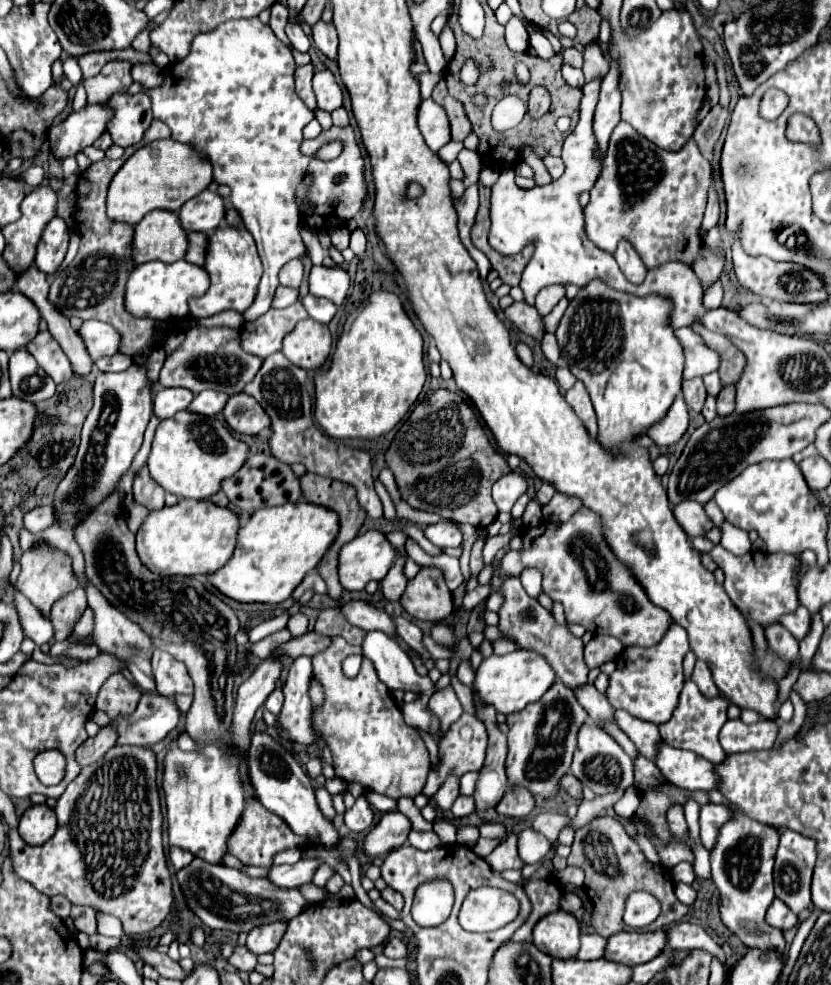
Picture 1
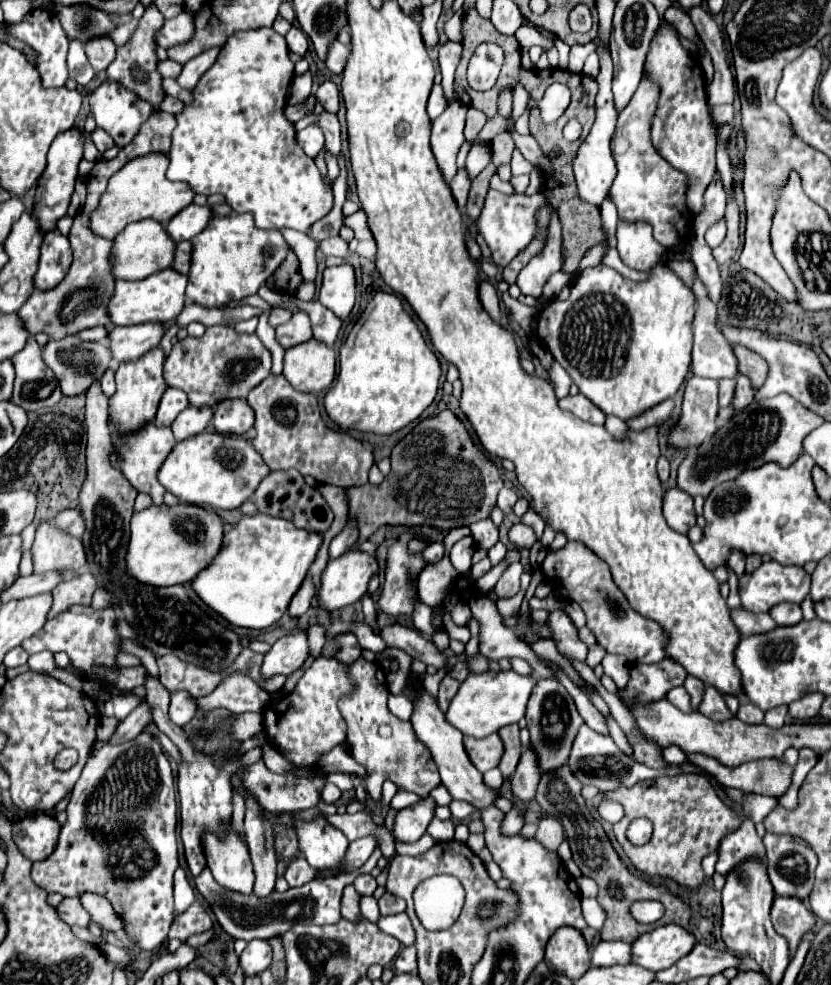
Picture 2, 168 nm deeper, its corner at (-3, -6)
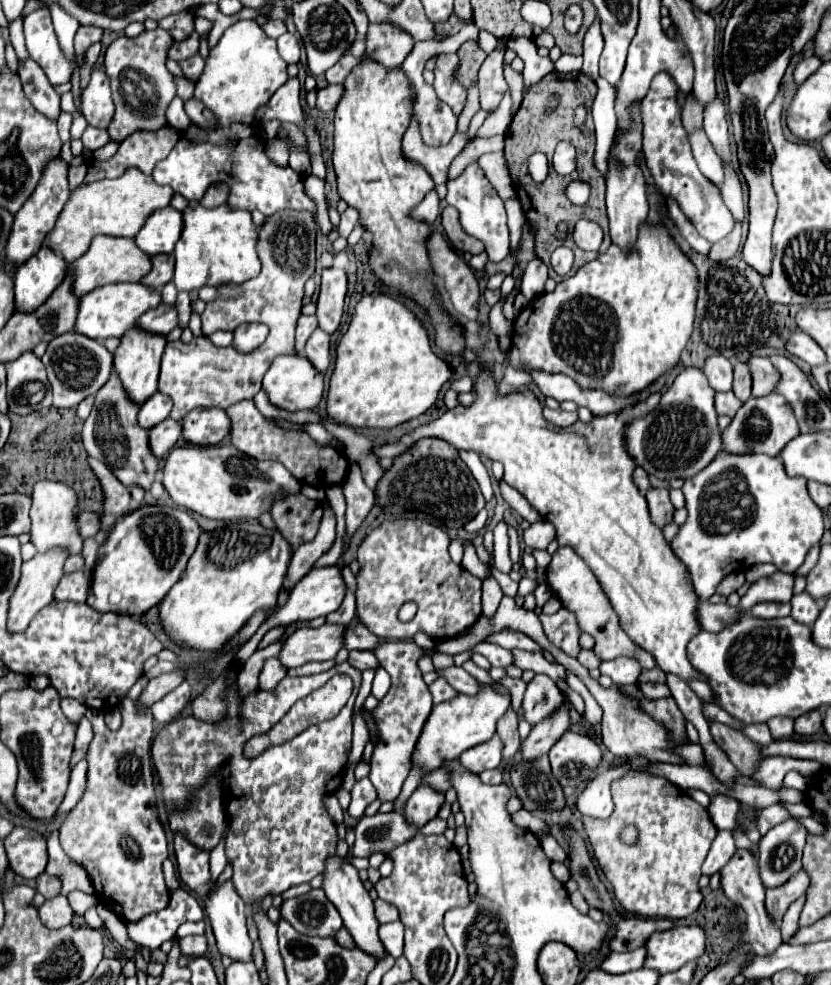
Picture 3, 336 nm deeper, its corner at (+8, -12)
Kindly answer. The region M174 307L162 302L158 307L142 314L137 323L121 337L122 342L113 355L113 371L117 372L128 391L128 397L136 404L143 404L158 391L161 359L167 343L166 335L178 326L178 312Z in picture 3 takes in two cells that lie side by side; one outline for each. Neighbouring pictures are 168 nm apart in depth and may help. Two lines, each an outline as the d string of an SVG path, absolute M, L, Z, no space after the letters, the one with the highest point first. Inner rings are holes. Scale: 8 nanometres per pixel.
M162 302L158 307L142 314L136 325L148 332L167 335L178 326L178 312L174 307Z
M136 324L121 337L122 342L113 355L113 371L116 371L128 397L136 404L143 404L154 392L158 391L161 359L167 343L166 335L148 332Z

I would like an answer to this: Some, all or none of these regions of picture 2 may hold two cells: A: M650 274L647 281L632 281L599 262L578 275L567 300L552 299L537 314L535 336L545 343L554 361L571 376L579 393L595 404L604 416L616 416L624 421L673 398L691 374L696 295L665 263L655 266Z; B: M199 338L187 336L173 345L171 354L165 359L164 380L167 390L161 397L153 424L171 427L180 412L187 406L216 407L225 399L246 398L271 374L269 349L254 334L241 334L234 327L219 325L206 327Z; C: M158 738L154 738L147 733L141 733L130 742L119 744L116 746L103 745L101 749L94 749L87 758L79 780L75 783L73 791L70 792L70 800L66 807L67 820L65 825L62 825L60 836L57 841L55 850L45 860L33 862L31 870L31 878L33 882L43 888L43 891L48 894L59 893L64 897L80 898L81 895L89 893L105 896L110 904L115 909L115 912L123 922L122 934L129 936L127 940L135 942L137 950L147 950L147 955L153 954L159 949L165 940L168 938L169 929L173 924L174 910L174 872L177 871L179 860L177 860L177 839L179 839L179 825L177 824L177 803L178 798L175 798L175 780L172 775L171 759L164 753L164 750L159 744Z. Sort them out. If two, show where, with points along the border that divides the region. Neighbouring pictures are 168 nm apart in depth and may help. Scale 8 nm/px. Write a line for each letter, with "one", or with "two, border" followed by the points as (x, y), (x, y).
A: one
B: two, border (168, 387), (182, 389), (187, 394), (189, 405)
C: one

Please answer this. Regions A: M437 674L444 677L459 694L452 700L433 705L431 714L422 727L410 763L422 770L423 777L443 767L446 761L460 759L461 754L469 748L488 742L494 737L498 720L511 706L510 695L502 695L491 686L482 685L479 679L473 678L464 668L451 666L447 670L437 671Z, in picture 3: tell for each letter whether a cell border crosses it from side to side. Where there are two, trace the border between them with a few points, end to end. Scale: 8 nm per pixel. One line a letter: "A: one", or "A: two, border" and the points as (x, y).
A: two, border (483, 685), (477, 694), (459, 693)

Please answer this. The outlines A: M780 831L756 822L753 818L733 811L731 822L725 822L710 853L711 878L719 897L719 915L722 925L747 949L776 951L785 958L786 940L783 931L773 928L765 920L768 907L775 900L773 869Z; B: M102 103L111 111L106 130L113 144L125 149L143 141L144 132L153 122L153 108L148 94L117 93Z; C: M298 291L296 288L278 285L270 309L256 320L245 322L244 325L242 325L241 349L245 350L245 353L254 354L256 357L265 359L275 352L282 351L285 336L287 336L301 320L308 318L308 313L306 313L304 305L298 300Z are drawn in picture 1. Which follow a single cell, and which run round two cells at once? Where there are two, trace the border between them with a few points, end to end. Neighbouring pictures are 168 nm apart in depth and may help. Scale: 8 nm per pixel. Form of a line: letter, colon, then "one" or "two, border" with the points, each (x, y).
A: one
B: one
C: two, border (298, 301), (283, 308), (270, 307)

